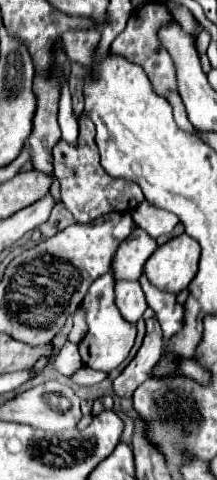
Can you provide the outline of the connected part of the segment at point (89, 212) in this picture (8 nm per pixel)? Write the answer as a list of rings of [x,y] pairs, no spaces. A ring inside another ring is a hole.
[[[91,119],[79,121],[79,143],[69,145],[63,139],[53,147],[53,167],[55,177],[61,183],[61,203],[71,211],[75,217],[75,223],[89,223],[105,213],[113,211],[133,211],[141,201],[141,191],[137,185],[127,183],[123,179],[109,177],[101,163],[99,163],[99,151],[95,145],[95,125],[91,125]]]

